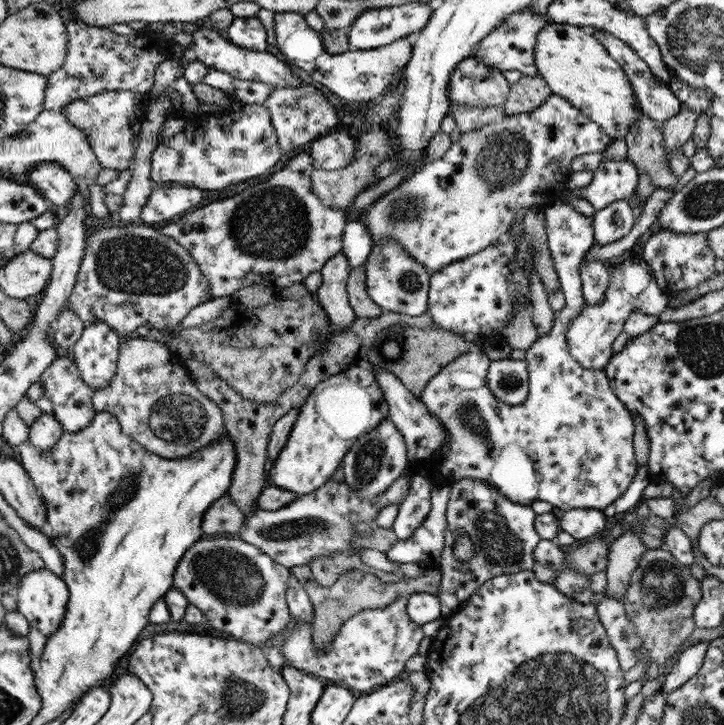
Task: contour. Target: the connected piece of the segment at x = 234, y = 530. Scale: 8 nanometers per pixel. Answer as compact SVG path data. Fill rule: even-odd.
M228 493L213 502L203 516L201 531L211 536L222 534L222 532L239 535L244 528L244 524L246 524L246 515L233 502L234 500Z

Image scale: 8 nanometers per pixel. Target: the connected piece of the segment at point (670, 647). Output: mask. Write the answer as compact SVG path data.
M666 548L648 549L642 554L638 568L632 573L628 591L624 593L624 597L625 602L622 603L626 605L625 612L628 620L634 624L638 634L640 634L640 640L642 640L642 645L638 649L638 661L642 660L642 658L648 660L644 666L643 677L640 679L640 682L644 684L647 680L651 680L649 677L646 677L646 670L652 664L656 664L660 674L662 674L666 664L668 664L668 660L686 642L686 638L696 630L696 623L694 623L692 614L694 614L696 603L702 598L701 581L692 576L690 568L684 566Z

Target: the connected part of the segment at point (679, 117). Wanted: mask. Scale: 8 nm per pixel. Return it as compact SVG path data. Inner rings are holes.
M682 105L678 114L662 124L661 131L663 132L666 158L670 158L672 149L681 149L688 138L692 136L696 120L700 115L698 111L692 111L686 105Z

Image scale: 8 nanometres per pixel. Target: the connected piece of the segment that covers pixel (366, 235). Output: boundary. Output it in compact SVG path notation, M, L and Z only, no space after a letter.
M362 214L348 218L343 231L341 253L345 255L351 269L365 265L373 244L369 229L362 222Z

